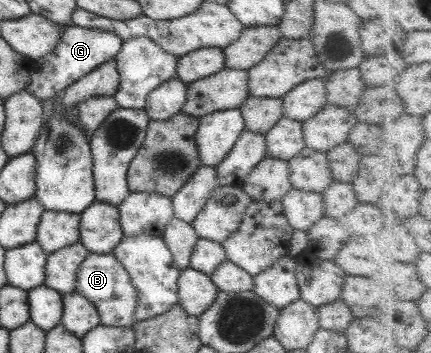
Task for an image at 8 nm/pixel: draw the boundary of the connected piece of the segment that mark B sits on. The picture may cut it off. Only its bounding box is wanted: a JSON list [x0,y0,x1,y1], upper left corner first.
[74,252,137,327]

